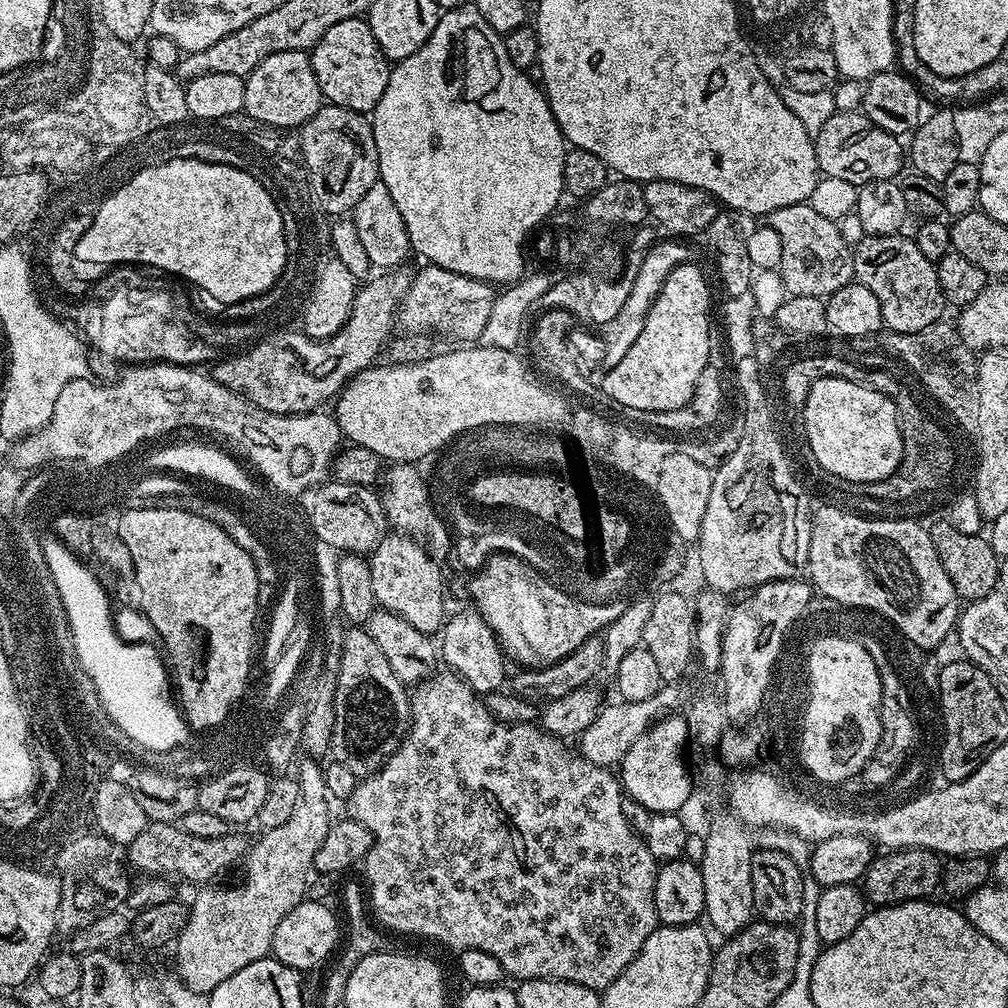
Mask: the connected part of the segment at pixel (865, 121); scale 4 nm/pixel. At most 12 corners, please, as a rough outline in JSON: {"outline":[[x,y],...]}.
{"outline":[[835,112],[814,134],[825,177],[893,180],[901,137],[858,112]]}

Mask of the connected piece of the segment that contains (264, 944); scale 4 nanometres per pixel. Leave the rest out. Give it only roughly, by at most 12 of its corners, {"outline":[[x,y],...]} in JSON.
{"outline":[[324,769],[294,773],[290,822],[249,847],[244,884],[204,886],[174,941],[210,994],[271,953],[330,823]]}

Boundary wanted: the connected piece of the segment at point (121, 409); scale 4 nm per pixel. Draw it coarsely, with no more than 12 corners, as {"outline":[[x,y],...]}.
{"outline":[[196,366],[66,382],[19,464],[135,453],[179,428],[244,436],[244,397]]}

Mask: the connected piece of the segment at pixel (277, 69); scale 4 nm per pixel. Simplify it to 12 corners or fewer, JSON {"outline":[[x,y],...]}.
{"outline":[[307,51],[270,54],[244,112],[296,130],[322,106]]}

